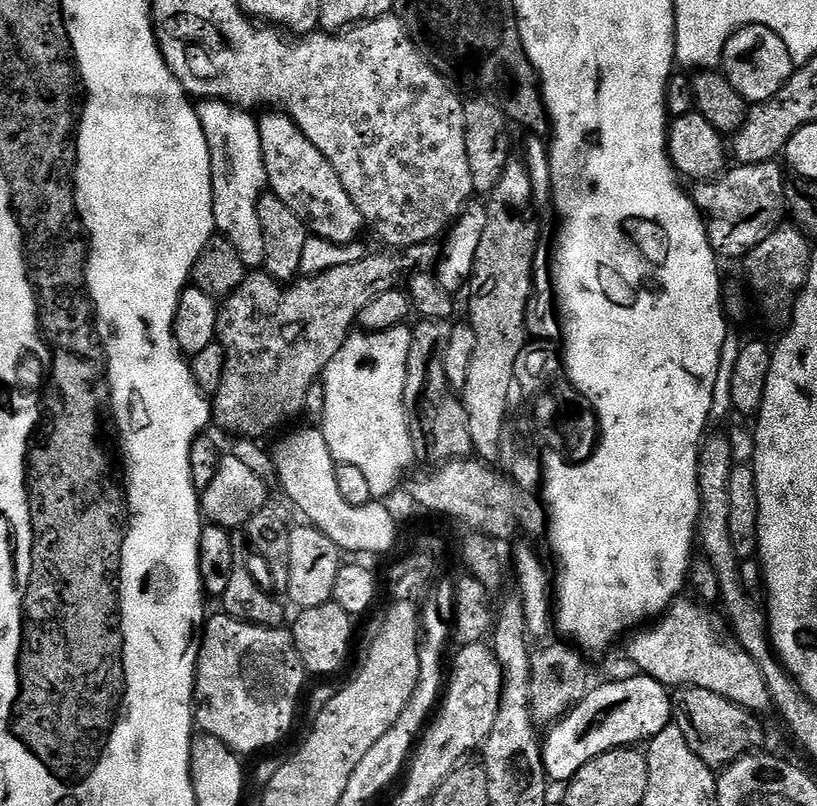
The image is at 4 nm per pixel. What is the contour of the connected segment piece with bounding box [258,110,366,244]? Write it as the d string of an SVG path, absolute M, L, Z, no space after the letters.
M283 111L264 115L259 117L258 123L271 195L282 198L282 202L302 218L315 239L335 244L357 243L361 239L360 231L365 231L366 221L358 206L354 206L350 194L346 194L346 186L342 186L342 178L338 178L334 166L326 162L322 150L318 150L318 146L314 146L314 142L310 142L310 138L306 138Z

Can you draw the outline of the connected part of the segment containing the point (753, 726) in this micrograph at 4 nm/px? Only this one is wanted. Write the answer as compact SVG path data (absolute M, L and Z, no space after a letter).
M682 688L672 697L672 715L674 722L682 730L682 738L713 770L723 770L738 758L755 753L764 744L764 728L760 725L761 717L755 712L748 712L742 706L730 702L730 698L722 698L722 694L714 694L714 690L701 688Z

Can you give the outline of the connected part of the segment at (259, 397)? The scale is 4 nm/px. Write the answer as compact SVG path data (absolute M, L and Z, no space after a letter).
M429 242L405 248L399 255L388 250L384 250L381 256L365 254L358 262L342 262L316 276L301 275L285 284L263 270L249 271L242 286L238 286L238 290L231 292L219 305L216 335L224 348L226 370L222 374L222 386L218 386L214 393L215 427L220 427L224 432L233 432L233 437L256 442L262 438L259 436L290 423L296 415L299 417L303 413L308 392L323 377L334 354L342 350L352 335L366 302L371 302L378 294L389 292L401 283L405 272L396 256L400 256L406 267L412 268L408 270L428 270L431 264L433 267L437 263L438 248L435 243Z

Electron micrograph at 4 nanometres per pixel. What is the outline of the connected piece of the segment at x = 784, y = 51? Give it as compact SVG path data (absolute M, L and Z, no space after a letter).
M746 26L733 34L724 47L723 76L738 94L752 104L762 104L774 98L774 94L778 94L778 90L782 90L784 83L791 78L793 71L788 43L766 26Z

